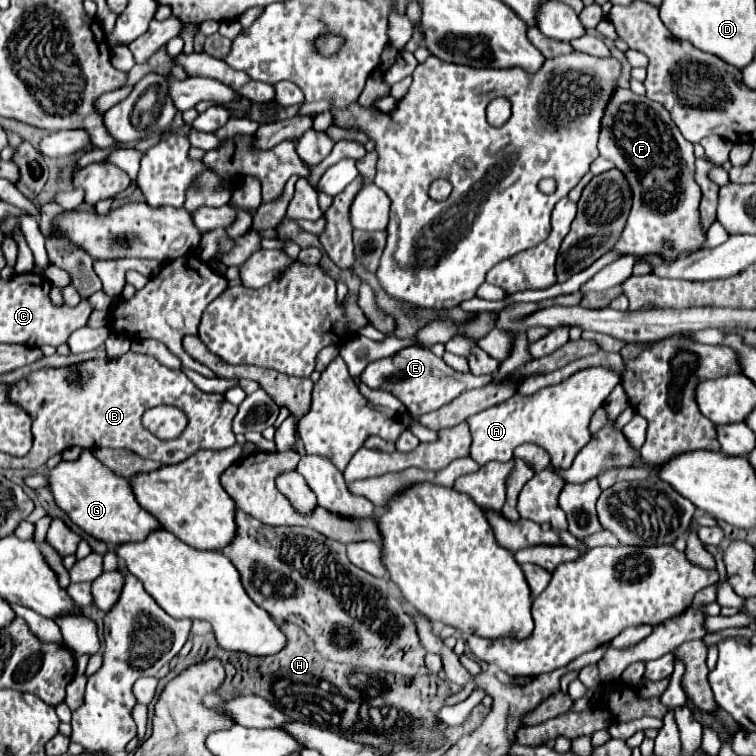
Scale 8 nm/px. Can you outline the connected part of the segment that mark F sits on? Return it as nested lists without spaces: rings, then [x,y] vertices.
[[[616,86],[602,116],[598,150],[602,158],[610,160],[626,176],[632,188],[632,210],[622,230],[622,236],[614,244],[612,252],[634,254],[634,256],[656,254],[664,262],[674,262],[682,254],[692,254],[702,250],[706,242],[706,230],[702,228],[700,210],[698,210],[702,200],[702,190],[694,180],[694,172],[696,172],[694,146],[682,136],[682,132],[676,128],[674,120],[670,118],[670,114],[664,110],[662,104],[646,96],[638,96],[632,90],[624,90]]]

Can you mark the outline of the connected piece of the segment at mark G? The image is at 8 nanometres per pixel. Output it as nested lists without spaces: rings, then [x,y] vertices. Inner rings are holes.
[[[84,450],[78,460],[60,462],[48,472],[48,480],[56,504],[68,512],[70,520],[106,544],[120,546],[128,542],[144,542],[150,532],[162,528],[158,520],[136,502],[130,482],[104,468],[90,450]]]

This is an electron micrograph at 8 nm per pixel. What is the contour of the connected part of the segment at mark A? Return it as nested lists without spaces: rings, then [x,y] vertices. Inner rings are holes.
[[[608,368],[580,370],[560,384],[546,386],[530,396],[516,394],[506,402],[500,402],[470,416],[466,424],[472,432],[472,458],[480,466],[490,460],[508,462],[512,458],[514,448],[532,442],[542,446],[550,454],[554,468],[568,468],[568,464],[572,464],[580,448],[584,448],[592,438],[588,430],[590,418],[604,404],[612,388],[620,382],[620,378],[614,376],[614,372],[606,370]]]

